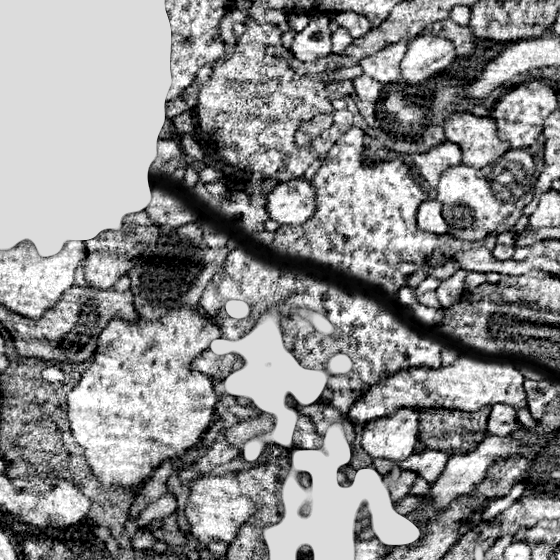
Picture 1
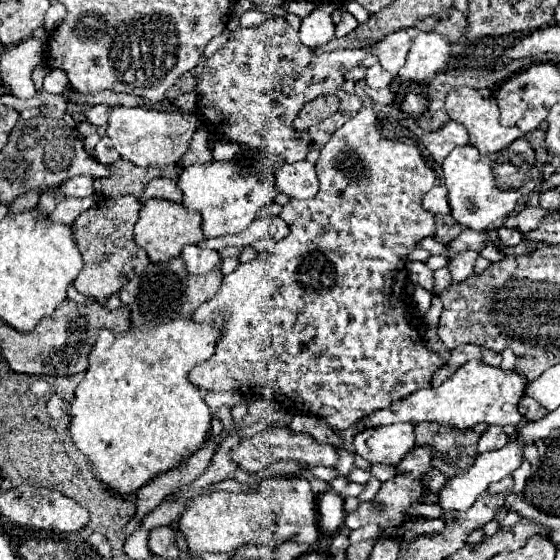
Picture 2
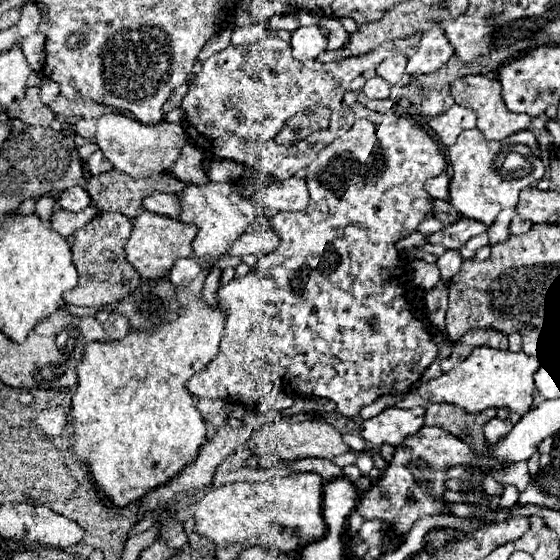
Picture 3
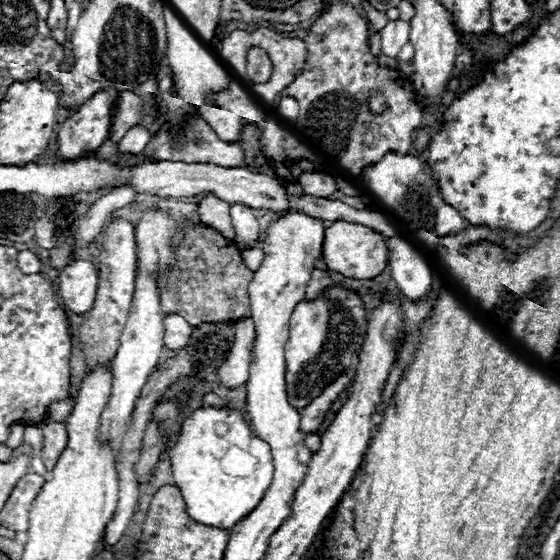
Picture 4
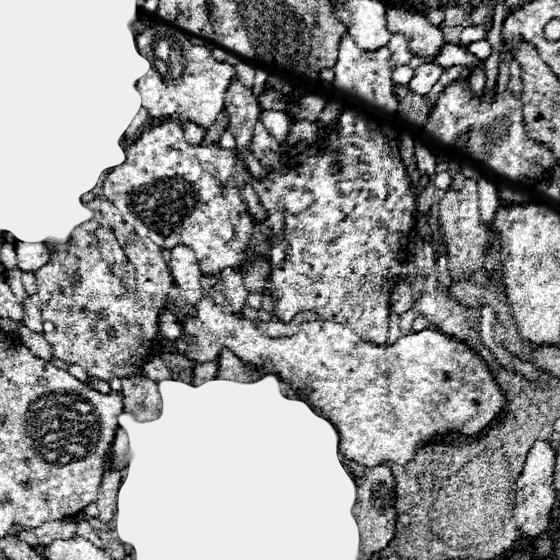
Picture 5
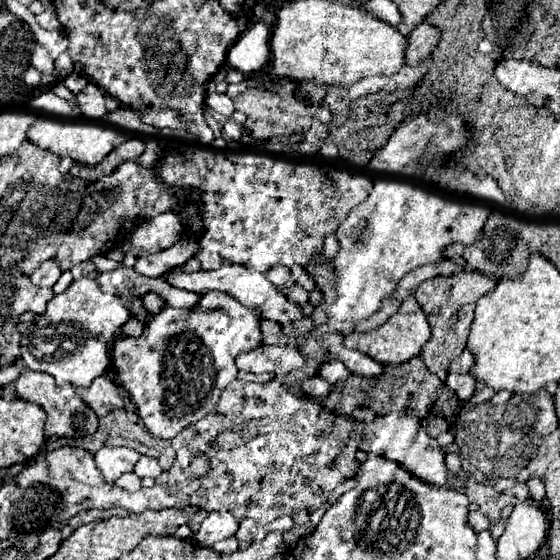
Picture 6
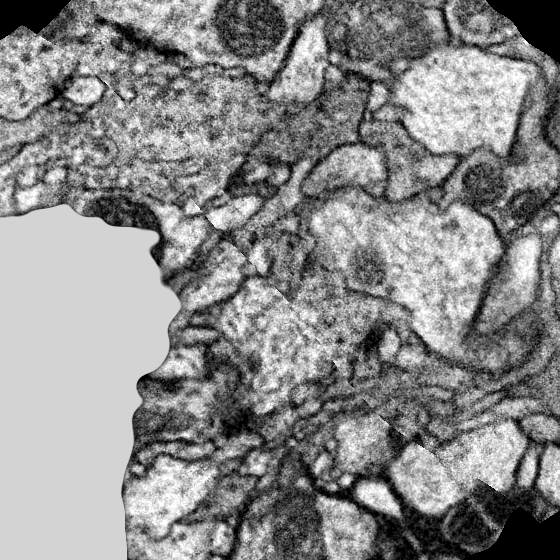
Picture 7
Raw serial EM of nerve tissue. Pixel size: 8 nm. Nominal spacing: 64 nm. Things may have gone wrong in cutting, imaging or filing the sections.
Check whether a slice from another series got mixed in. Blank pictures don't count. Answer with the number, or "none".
4

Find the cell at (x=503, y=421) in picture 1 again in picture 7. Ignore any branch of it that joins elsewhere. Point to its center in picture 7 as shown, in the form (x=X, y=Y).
(x=223, y=539)

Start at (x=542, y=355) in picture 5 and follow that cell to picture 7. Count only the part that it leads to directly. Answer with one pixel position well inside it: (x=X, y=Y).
(x=539, y=428)

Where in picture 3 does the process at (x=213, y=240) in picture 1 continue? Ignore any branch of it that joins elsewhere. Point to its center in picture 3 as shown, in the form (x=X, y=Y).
(x=186, y=270)

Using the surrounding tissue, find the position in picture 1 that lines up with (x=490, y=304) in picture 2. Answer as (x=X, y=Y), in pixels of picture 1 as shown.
(x=481, y=323)

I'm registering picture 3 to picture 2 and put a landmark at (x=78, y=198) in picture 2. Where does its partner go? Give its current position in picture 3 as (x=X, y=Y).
(x=71, y=211)

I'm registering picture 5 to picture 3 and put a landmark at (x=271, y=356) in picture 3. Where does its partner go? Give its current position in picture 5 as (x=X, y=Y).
(x=348, y=264)

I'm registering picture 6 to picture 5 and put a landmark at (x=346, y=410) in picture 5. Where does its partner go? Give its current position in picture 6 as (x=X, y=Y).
(x=428, y=226)

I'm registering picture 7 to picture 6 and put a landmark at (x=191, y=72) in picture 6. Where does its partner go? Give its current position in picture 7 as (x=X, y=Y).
(x=314, y=507)

